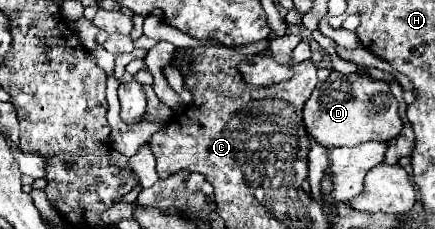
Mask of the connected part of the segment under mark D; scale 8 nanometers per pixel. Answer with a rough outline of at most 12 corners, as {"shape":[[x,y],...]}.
{"shape":[[333,71],[305,103],[323,147],[401,133],[387,81]]}

